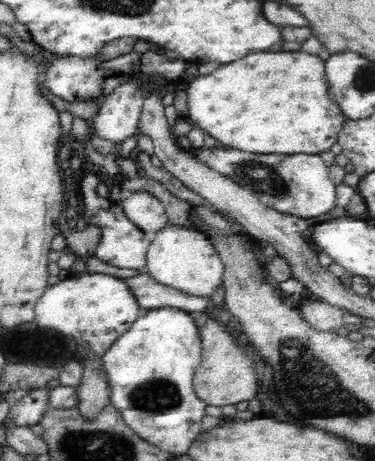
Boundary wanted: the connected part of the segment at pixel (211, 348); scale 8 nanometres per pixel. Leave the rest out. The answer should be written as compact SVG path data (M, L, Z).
M207 320L199 328L202 354L201 362L194 374L193 388L198 398L207 406L223 407L250 401L258 392L258 378L250 358L246 356L246 348L234 342L228 334L228 328L220 320Z

